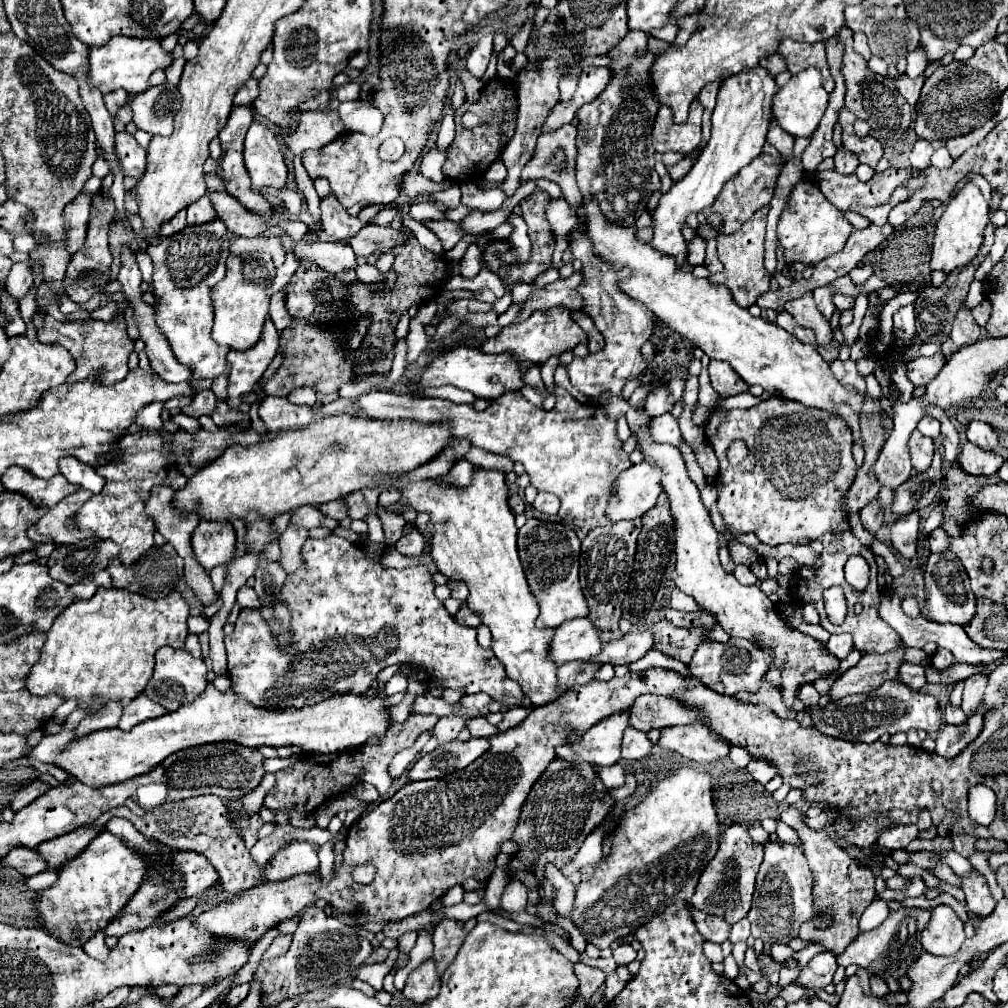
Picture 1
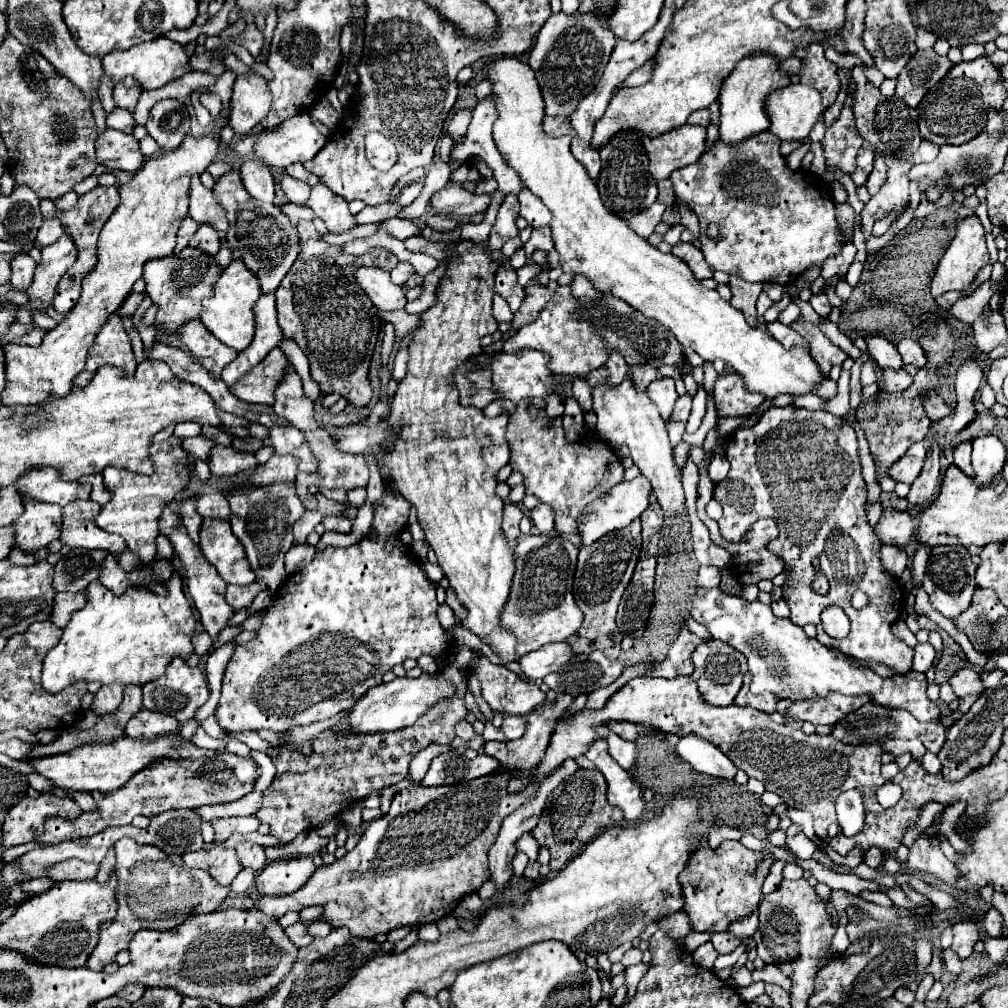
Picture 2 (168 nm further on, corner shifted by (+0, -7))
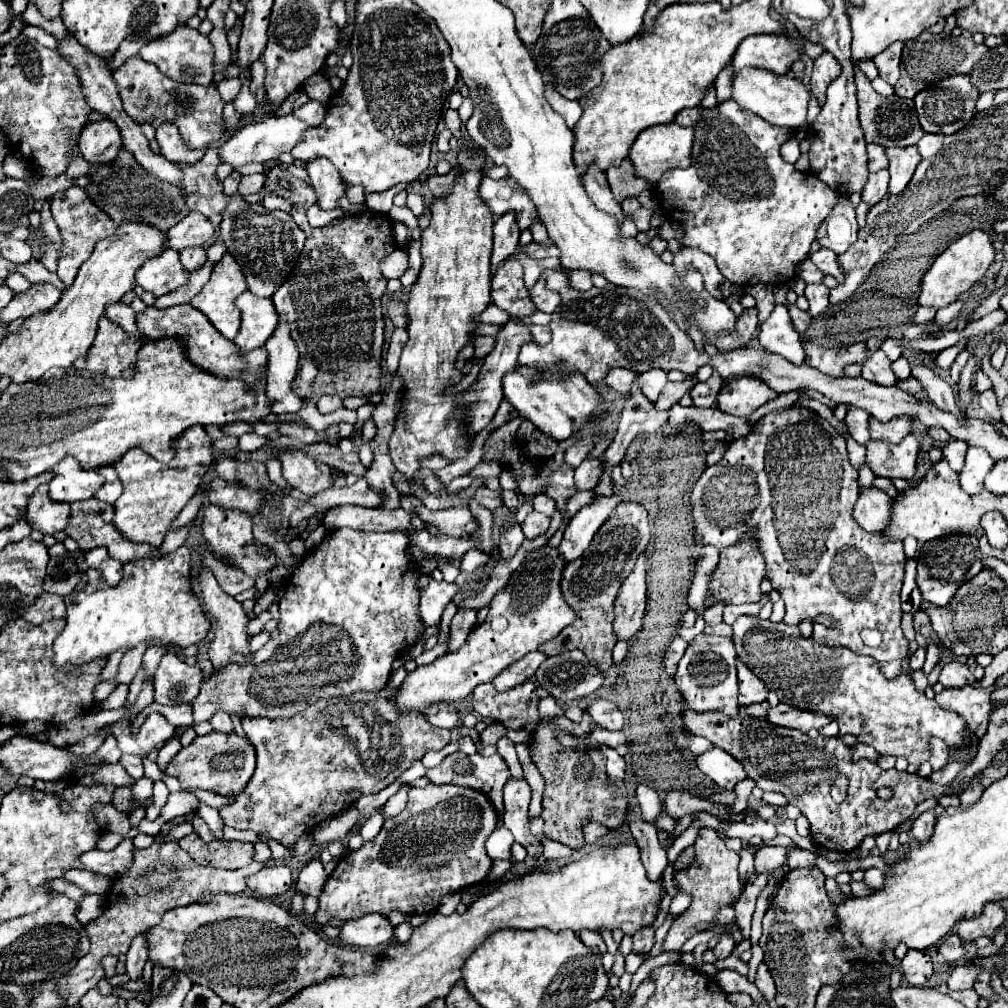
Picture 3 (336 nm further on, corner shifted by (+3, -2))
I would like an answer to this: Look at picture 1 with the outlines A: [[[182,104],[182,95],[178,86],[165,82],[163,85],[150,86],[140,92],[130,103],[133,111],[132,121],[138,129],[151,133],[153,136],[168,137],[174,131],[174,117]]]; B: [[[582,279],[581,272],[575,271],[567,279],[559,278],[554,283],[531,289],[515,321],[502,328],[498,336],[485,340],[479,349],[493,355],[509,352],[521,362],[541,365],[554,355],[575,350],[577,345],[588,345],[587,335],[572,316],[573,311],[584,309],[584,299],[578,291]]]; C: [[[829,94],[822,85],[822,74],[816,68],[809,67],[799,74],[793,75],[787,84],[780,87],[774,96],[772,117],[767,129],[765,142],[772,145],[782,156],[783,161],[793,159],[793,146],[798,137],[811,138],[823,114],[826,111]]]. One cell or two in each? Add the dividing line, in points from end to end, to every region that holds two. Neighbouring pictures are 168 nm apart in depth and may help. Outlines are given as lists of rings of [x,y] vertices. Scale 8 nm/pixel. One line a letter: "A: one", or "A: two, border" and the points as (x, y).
A: one
B: two, border (572, 311), (566, 306), (561, 305), (551, 309), (538, 309), (520, 323), (512, 324)
C: two, border (772, 115), (776, 122), (795, 138)

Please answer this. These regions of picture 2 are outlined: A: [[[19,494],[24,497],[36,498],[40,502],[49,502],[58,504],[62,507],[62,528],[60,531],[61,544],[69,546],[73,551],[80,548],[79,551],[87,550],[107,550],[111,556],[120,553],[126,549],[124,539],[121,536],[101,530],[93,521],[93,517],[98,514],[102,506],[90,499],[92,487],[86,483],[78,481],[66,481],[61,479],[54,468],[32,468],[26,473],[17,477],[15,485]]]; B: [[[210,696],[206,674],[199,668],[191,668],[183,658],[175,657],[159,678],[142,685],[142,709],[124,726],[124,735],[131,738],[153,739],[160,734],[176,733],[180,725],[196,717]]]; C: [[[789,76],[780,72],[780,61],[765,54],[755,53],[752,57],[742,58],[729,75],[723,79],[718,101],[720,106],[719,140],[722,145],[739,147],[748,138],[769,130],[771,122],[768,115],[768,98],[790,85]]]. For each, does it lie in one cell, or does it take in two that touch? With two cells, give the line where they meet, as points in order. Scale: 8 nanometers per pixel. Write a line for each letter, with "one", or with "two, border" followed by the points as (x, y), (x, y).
A: two, border (89, 499), (75, 499), (62, 507)
B: two, border (142, 708), (166, 713), (179, 725)
C: one

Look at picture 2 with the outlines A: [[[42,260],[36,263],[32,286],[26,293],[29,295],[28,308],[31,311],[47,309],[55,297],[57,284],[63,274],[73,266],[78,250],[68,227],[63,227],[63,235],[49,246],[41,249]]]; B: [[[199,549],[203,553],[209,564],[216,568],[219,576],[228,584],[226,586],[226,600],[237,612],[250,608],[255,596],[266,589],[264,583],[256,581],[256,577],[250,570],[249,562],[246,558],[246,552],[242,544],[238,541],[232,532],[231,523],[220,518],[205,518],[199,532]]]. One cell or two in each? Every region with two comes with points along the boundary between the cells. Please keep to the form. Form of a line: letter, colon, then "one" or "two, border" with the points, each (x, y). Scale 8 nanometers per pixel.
A: one
B: two, border (255, 581), (253, 580), (245, 585), (228, 585)

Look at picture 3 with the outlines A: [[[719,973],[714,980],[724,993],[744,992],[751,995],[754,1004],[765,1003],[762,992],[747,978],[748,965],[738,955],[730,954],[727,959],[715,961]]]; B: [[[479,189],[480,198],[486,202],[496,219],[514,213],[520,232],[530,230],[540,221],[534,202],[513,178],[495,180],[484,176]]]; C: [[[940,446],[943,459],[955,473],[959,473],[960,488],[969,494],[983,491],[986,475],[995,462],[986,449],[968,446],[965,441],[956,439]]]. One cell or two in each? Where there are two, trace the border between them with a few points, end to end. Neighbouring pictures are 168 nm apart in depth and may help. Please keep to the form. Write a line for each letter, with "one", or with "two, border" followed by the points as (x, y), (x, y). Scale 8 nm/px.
A: two, border (719, 970), (729, 968), (746, 976)
B: one
C: two, border (969, 446), (966, 449), (964, 461), (959, 472)

